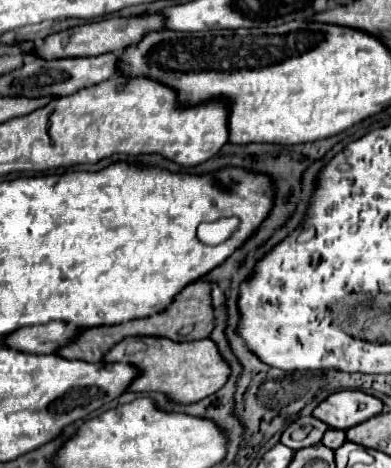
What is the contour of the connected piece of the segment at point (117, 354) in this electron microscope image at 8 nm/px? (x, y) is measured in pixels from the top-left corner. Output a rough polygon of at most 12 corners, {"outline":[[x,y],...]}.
{"outline":[[129,337],[105,357],[127,391],[195,403],[229,377],[211,339]]}

